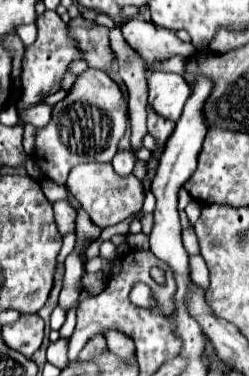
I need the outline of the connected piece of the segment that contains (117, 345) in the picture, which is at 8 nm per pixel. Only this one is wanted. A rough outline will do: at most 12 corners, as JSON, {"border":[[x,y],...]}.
{"border":[[106,332],[108,350],[122,360],[134,358],[134,342],[120,332]]}

